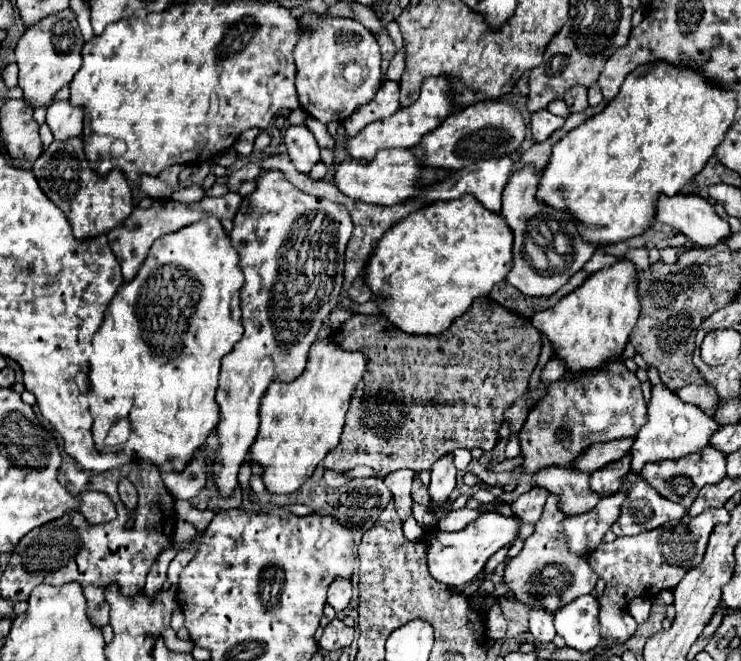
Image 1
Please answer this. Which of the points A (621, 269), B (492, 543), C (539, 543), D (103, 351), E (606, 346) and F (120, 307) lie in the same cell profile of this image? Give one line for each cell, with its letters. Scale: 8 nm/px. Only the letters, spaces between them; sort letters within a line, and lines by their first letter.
A E
B
C
D F

